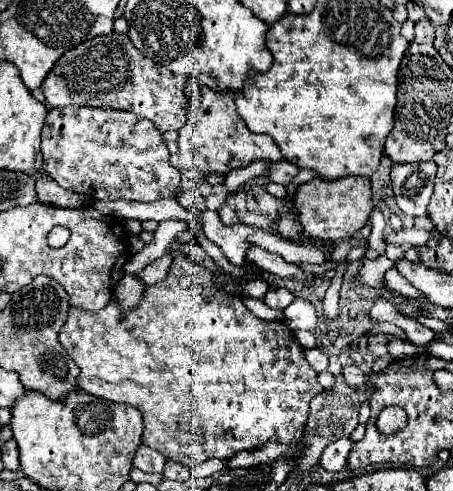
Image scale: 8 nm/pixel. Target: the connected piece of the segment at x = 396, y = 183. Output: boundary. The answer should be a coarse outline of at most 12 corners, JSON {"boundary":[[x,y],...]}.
{"boundary":[[434,161],[392,165],[392,189],[402,213],[426,215]]}

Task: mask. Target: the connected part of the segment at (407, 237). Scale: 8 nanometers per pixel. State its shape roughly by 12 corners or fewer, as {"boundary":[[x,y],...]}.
{"boundary":[[416,228],[392,233],[388,243],[410,243],[418,247],[430,239],[430,233]]}

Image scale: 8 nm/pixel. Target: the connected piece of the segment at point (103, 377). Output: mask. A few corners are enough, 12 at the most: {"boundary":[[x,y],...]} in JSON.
{"boundary":[[170,249],[134,309],[70,307],[78,389],[190,469],[302,435],[284,325]]}

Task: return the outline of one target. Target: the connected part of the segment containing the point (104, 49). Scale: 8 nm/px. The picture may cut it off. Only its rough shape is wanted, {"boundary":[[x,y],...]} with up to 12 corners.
{"boundary":[[112,31],[46,75],[48,107],[186,123],[186,77]]}

